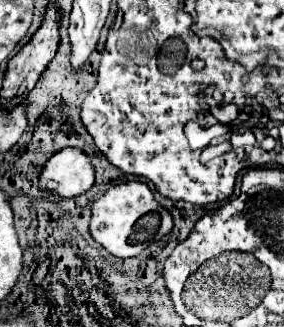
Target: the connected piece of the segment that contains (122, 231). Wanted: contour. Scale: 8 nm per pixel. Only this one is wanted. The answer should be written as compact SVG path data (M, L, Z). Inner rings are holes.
M127 181L127 183L121 183L121 185L115 185L111 187L101 199L97 199L91 207L91 223L89 223L89 231L91 231L91 237L107 251L111 253L113 257L117 259L127 259L127 257L137 257L149 243L141 243L141 245L129 245L129 235L133 231L133 225L139 217L147 215L147 213L157 213L161 217L161 225L157 229L157 235L155 235L155 241L161 239L163 235L167 235L171 229L173 229L173 219L171 219L171 213L161 207L155 197L153 197L153 191L141 183L141 181Z

